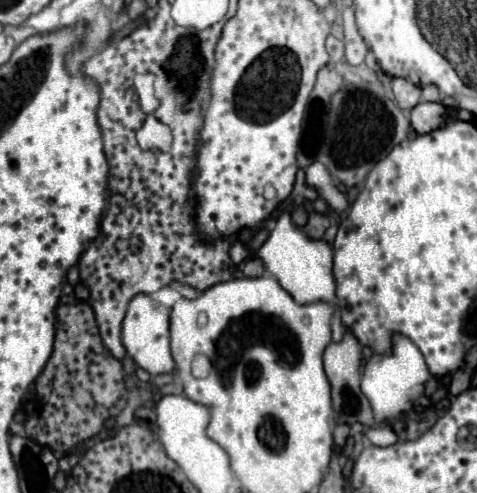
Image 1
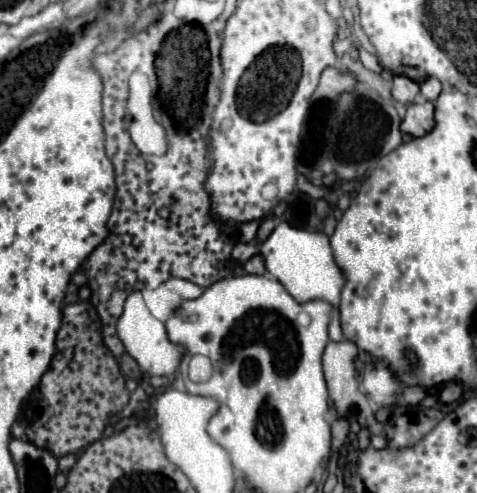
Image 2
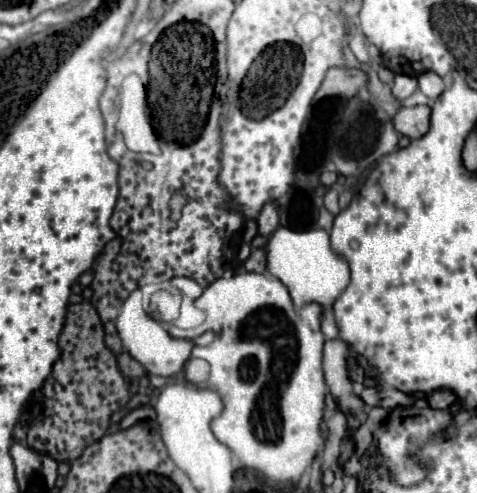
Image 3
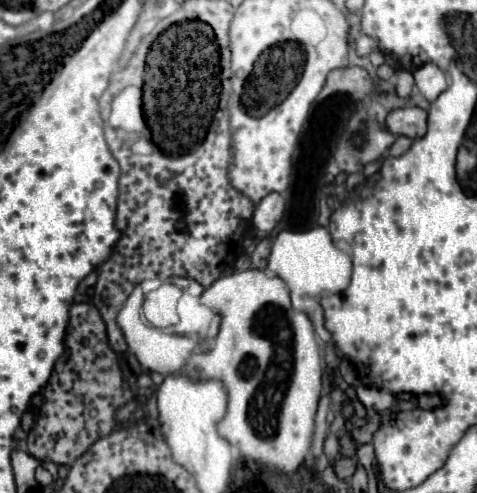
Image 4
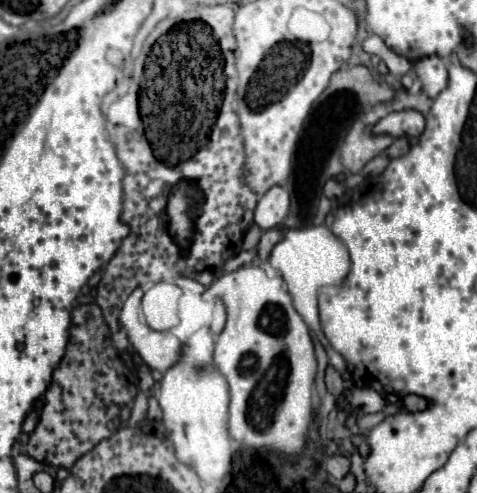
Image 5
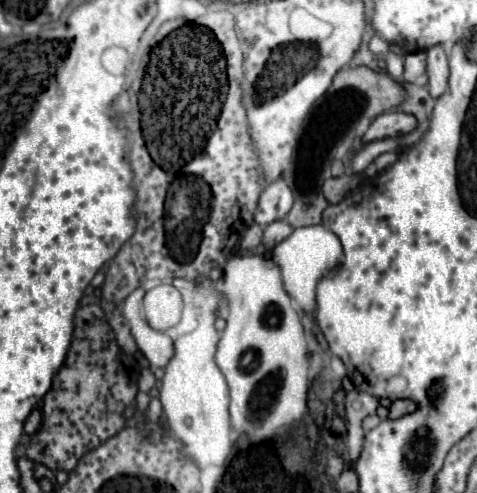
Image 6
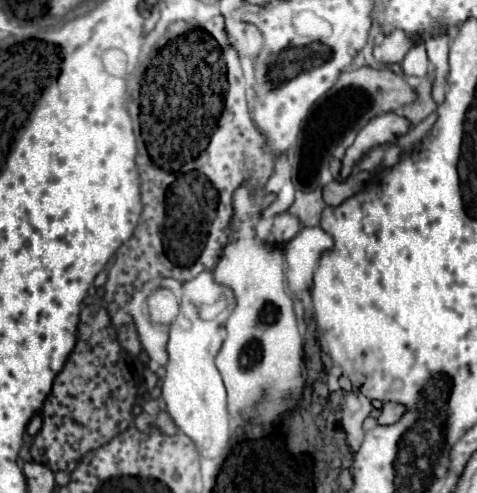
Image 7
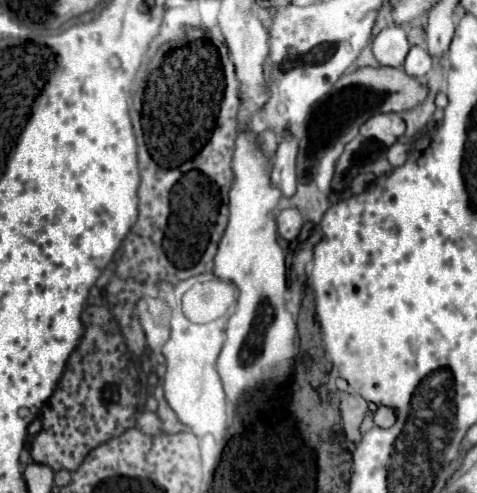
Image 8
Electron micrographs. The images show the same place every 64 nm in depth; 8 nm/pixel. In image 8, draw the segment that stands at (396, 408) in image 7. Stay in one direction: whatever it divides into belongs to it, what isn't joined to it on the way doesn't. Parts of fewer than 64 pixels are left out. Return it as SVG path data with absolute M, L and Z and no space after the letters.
M380 406L374 414L374 424L382 426L382 428L390 428L396 422L396 410L388 408L388 406Z

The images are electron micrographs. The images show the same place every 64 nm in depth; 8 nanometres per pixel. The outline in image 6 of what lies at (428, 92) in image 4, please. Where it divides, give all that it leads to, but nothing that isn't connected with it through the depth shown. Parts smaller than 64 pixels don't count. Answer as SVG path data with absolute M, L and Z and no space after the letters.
M428 48L426 52L426 76L428 76L428 90L432 98L444 94L448 88L448 58L444 48Z

